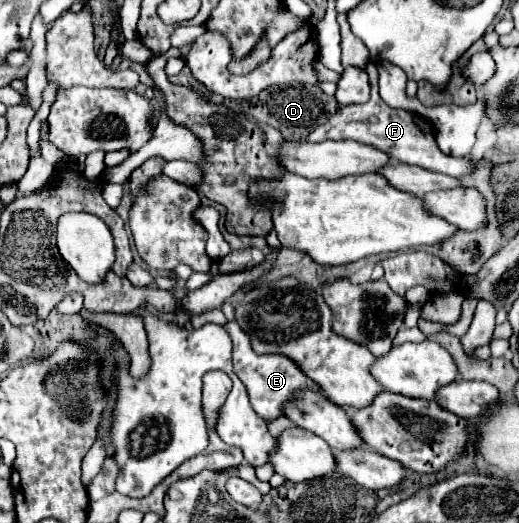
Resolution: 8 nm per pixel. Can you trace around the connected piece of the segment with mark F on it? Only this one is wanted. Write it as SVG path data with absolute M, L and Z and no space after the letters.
M368 61L366 71L370 75L370 87L372 87L370 99L360 105L342 107L342 115L332 117L332 123L324 125L324 131L320 131L322 133L320 139L348 139L350 135L352 141L372 145L400 163L418 165L422 169L438 169L438 173L450 173L454 177L466 177L476 171L478 161L472 161L470 157L452 157L438 149L434 127L428 119L404 109L388 107L382 101L382 97L378 95L378 67L374 65L374 61Z

